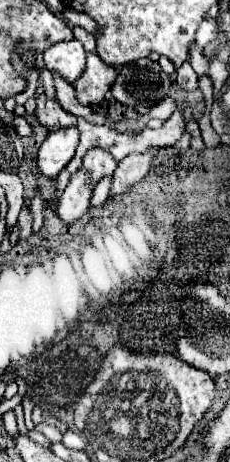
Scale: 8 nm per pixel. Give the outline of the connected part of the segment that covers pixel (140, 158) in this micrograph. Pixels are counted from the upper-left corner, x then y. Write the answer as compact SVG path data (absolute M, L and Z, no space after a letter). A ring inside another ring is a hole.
M156 149L140 155L140 153L132 153L128 155L126 159L122 159L114 171L114 181L112 181L112 191L110 195L118 195L118 193L124 193L126 187L138 183L146 173L148 173L148 167L150 167L150 161L152 157L156 155Z

